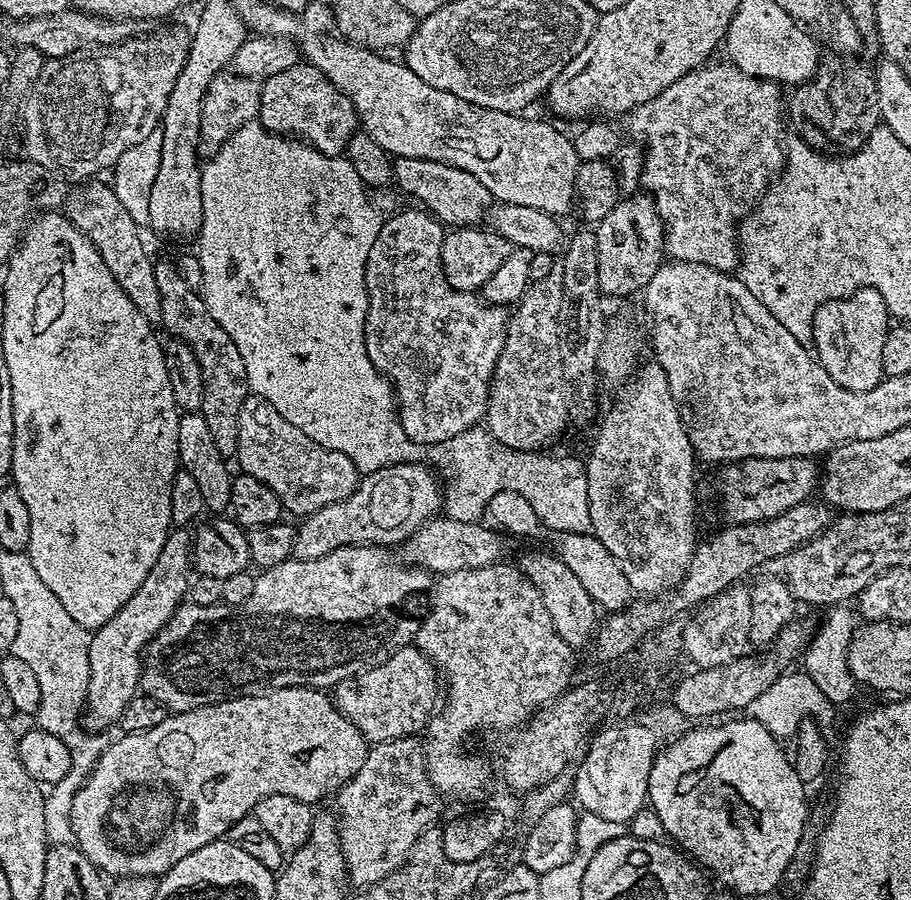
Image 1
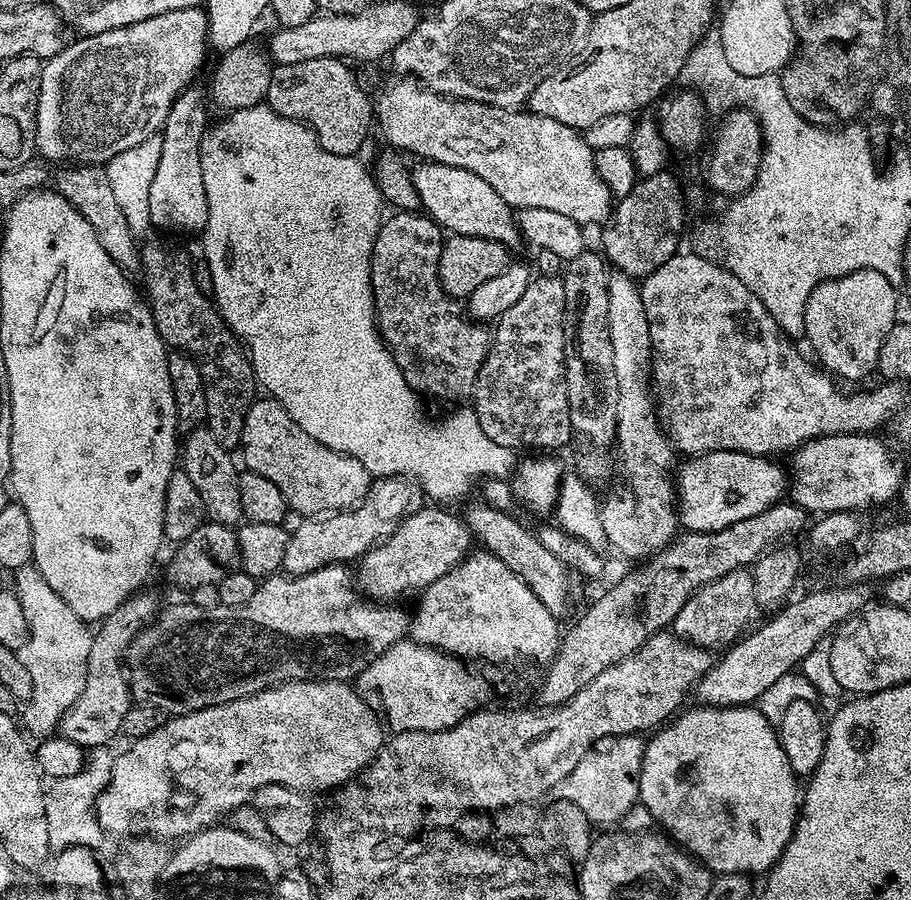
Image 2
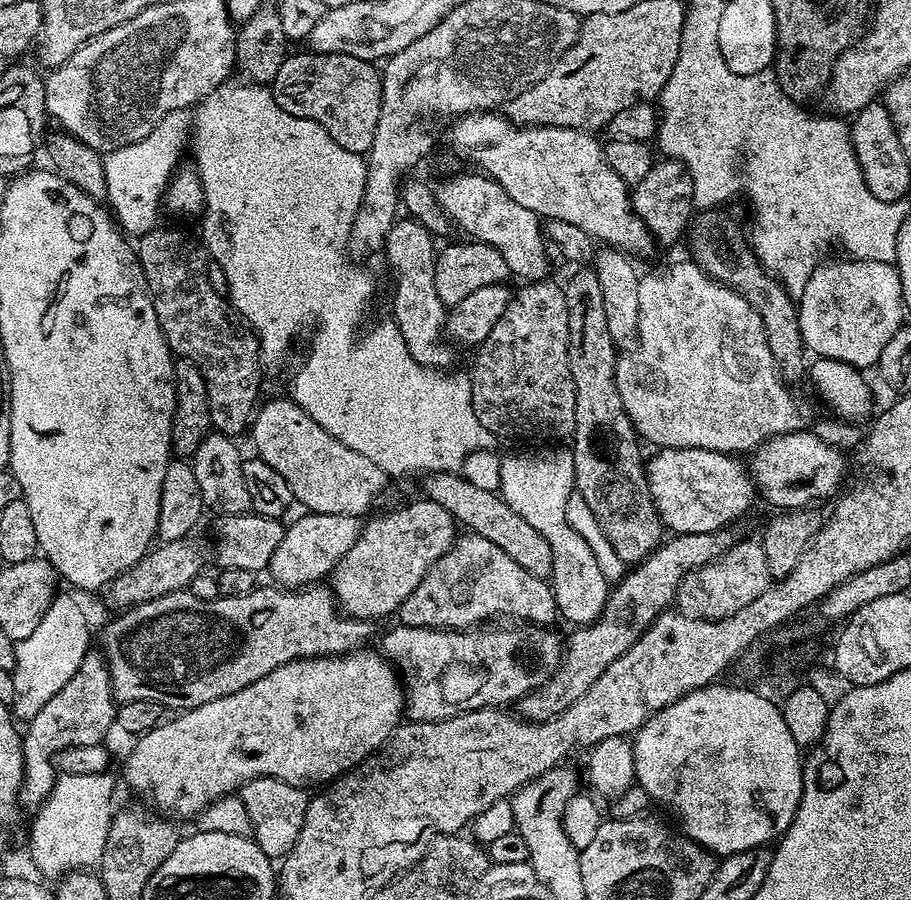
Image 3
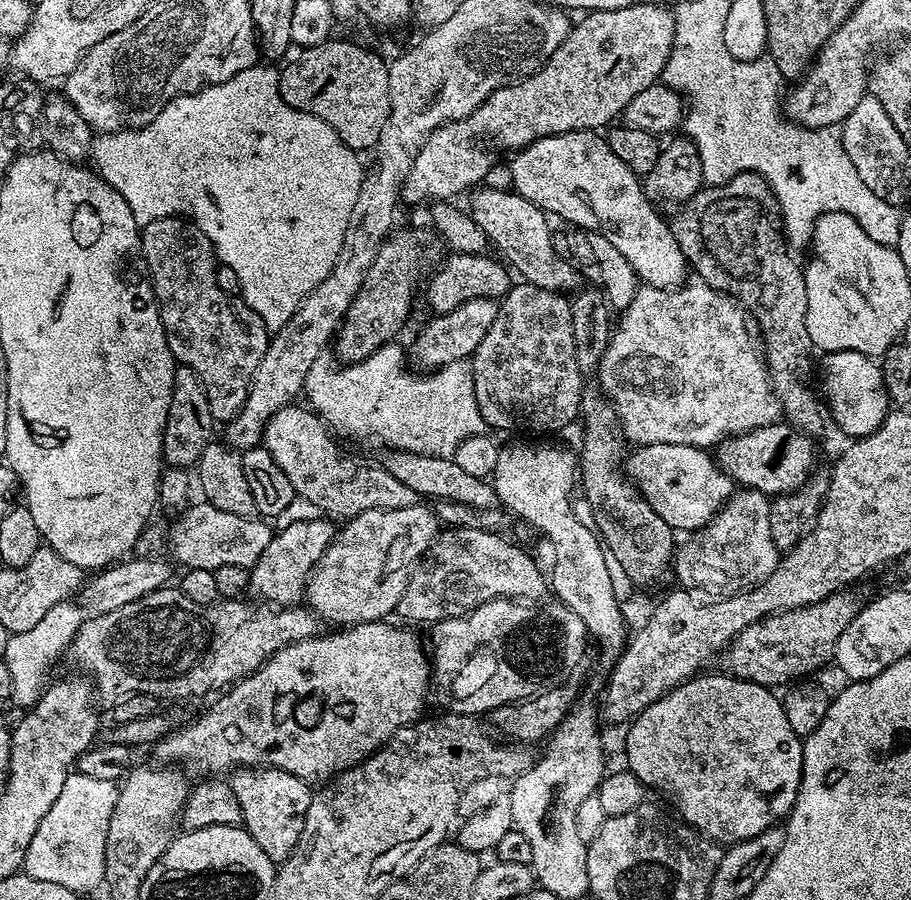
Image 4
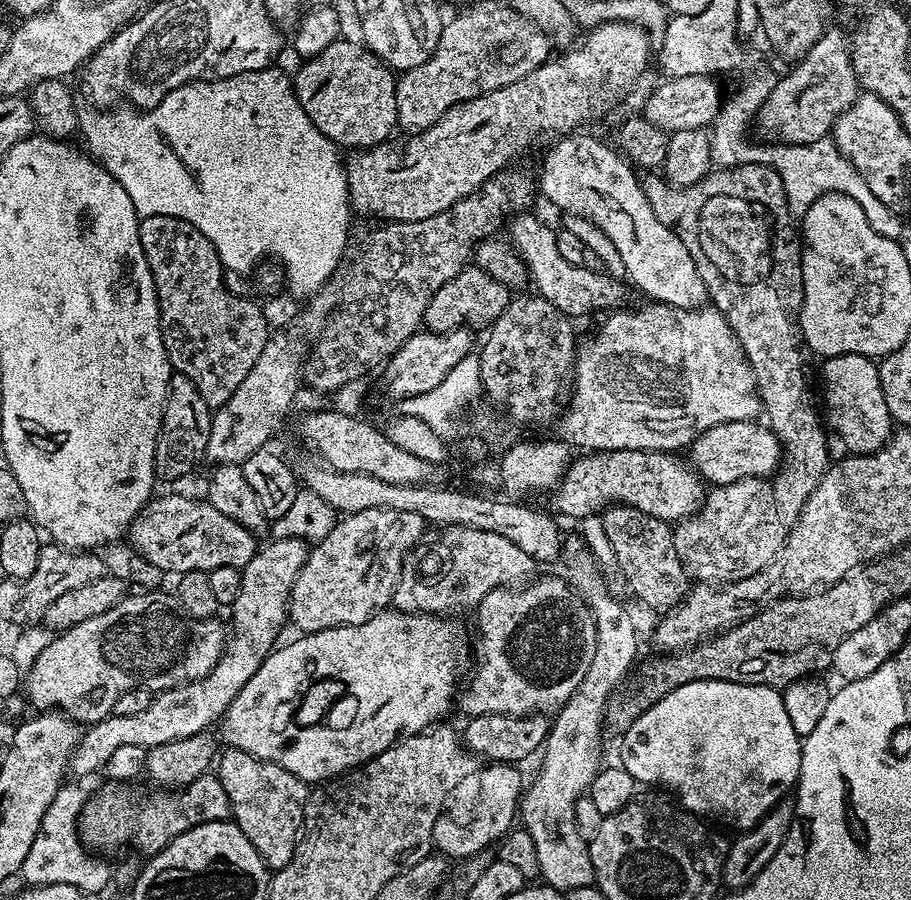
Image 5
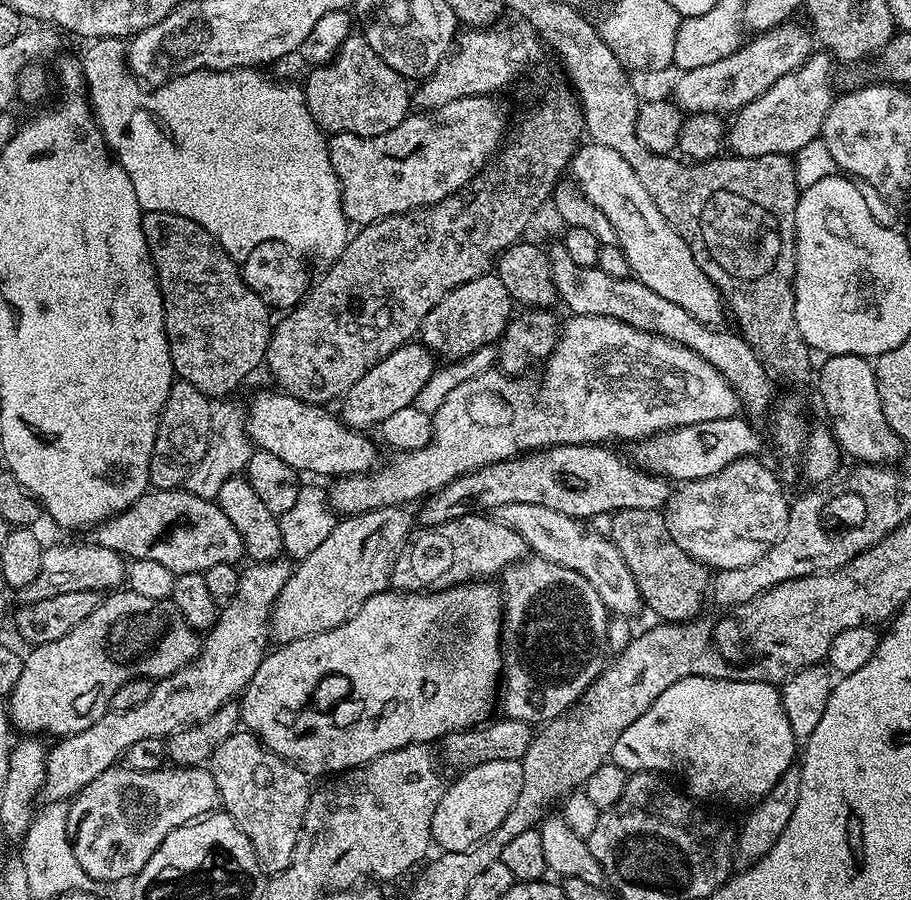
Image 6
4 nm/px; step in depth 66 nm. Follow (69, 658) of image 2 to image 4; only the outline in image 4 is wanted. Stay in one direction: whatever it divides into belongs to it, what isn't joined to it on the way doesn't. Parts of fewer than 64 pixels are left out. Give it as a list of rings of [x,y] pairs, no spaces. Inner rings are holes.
[[[65,602],[51,608],[43,616],[42,622],[38,622],[38,626],[34,626],[34,630],[13,632],[9,635],[8,648],[2,658],[14,681],[11,698],[13,705],[17,704],[20,710],[27,710],[39,702],[41,694],[50,683],[48,675],[51,674],[52,667],[56,664],[56,660],[52,656],[58,655],[59,652],[67,653],[71,649],[72,640],[78,634],[80,625],[84,623],[85,619],[85,613],[75,603]],[[28,648],[44,648],[44,652],[48,656],[32,656],[32,652]]]

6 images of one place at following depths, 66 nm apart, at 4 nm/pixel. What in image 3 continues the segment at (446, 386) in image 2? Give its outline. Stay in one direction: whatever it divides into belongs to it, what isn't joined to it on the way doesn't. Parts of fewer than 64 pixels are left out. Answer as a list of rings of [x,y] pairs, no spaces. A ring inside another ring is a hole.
[[[400,218],[392,225],[390,234],[384,243],[382,256],[383,259],[388,259],[388,264],[392,267],[392,280],[396,283],[392,288],[392,316],[396,319],[393,320],[394,326],[400,331],[406,342],[406,350],[410,352],[414,362],[423,364],[426,368],[448,370],[453,367],[453,365],[451,366],[452,352],[448,349],[450,347],[449,341],[442,338],[446,332],[446,305],[438,298],[438,290],[434,290],[434,278],[432,277],[434,248],[432,252],[432,241],[434,241],[433,234],[423,225],[411,218]]]

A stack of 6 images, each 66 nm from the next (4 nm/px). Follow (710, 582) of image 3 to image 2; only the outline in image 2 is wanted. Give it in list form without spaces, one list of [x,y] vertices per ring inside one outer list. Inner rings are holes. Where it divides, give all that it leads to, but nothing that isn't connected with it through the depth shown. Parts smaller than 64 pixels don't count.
[[[739,568],[694,593],[682,606],[682,610],[678,610],[674,630],[677,635],[700,648],[723,649],[741,639],[740,628],[749,627],[748,619],[751,618],[752,612],[756,611],[754,578],[748,568]]]

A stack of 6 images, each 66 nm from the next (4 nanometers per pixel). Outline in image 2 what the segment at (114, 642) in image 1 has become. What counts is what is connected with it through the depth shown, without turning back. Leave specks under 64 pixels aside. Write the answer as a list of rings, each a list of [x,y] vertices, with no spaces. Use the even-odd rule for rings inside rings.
[[[137,591],[128,597],[123,604],[103,620],[92,632],[90,642],[90,658],[86,666],[84,689],[76,700],[64,711],[58,723],[59,735],[65,736],[81,746],[88,744],[104,744],[118,736],[122,726],[122,718],[126,718],[126,710],[133,704],[132,691],[128,689],[126,675],[126,649],[129,642],[140,633],[140,629],[151,621],[158,611],[158,603],[148,592]]]

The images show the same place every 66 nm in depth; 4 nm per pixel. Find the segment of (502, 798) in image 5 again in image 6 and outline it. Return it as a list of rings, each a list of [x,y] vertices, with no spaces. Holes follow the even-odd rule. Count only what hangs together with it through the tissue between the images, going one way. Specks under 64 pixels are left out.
[[[516,759],[484,762],[461,771],[453,783],[445,787],[431,819],[433,843],[441,850],[462,853],[480,844],[502,824],[522,790],[522,766]]]

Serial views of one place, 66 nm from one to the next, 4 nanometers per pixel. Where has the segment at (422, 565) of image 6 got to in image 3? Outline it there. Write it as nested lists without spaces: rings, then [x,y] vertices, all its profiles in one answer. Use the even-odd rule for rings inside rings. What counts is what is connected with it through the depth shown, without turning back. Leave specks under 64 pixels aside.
[[[469,531],[457,535],[450,550],[430,566],[422,582],[414,586],[410,598],[403,600],[398,609],[399,623],[412,628],[449,630],[471,630],[493,618],[515,618],[548,626],[557,616],[555,596],[547,579],[518,566],[518,562],[514,562],[506,550],[494,546],[490,538]]]

